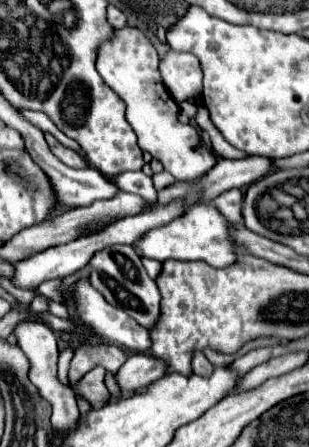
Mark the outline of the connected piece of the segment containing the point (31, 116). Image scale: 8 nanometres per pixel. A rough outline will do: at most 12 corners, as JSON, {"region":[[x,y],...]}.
{"region":[[23,111],[23,115],[41,131],[51,133],[59,143],[85,155],[75,141],[61,133],[55,123],[39,111]]}

